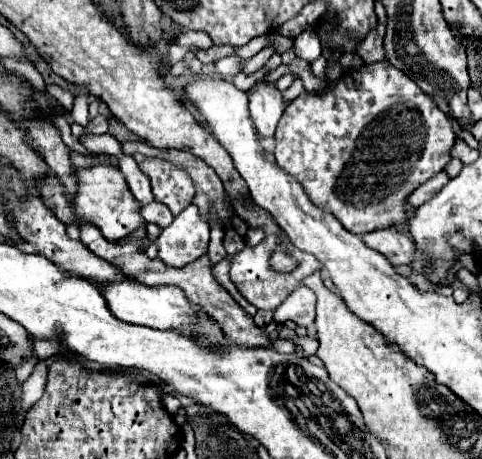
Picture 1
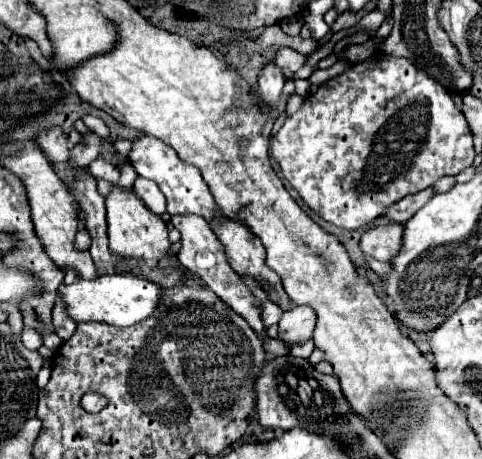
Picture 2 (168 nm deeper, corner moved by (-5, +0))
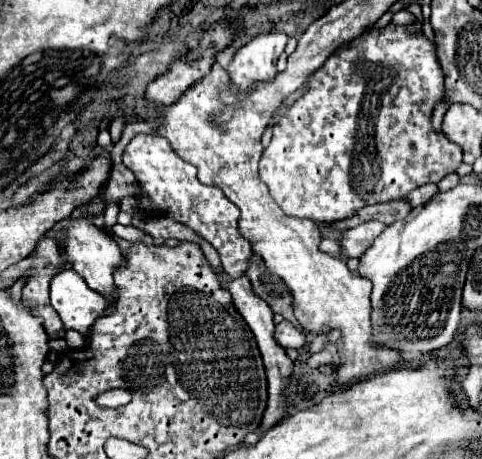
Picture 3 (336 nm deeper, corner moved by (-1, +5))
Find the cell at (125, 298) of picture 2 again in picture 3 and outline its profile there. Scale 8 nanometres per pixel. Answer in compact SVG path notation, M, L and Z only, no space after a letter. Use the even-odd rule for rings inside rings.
M61 270L51 280L51 306L61 316L65 328L85 334L85 330L111 306L117 296L105 296L87 286L73 270Z

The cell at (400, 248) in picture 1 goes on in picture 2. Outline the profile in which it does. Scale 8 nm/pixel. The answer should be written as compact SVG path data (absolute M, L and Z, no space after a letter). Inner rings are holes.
M397 223L377 225L361 235L359 247L369 257L377 257L379 261L389 261L399 251L401 237L403 237L403 227Z

